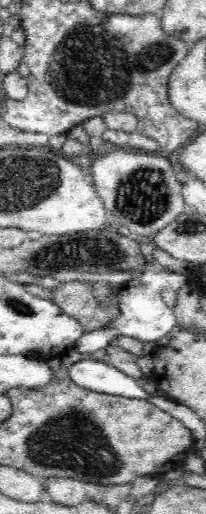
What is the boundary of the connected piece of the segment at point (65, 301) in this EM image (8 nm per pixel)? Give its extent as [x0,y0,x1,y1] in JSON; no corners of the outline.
[53,282,118,332]

